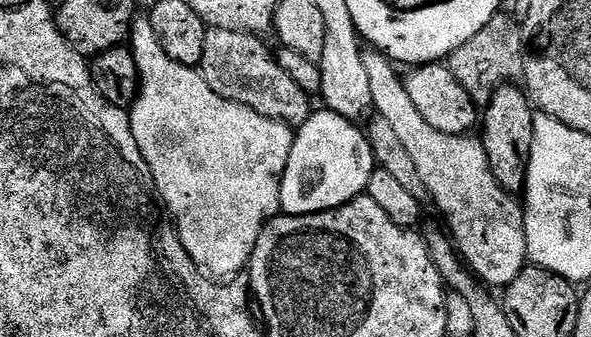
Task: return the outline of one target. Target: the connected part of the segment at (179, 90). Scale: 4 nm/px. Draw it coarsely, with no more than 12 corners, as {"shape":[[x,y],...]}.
{"shape":[[129,46],[137,149],[187,258],[230,280],[279,211],[292,124]]}

